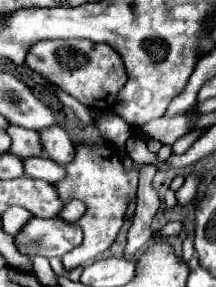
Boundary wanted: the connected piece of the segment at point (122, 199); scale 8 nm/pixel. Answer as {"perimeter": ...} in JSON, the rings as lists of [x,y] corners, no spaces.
{"perimeter":[[[77,145],[77,155],[75,161],[67,165],[67,177],[61,183],[55,183],[57,193],[61,199],[71,201],[71,199],[81,199],[87,203],[87,213],[79,219],[79,227],[85,233],[85,239],[81,247],[75,247],[73,251],[63,255],[63,265],[65,271],[71,271],[75,267],[85,267],[89,265],[97,255],[107,251],[111,243],[115,241],[123,217],[129,207],[129,199],[133,199],[137,191],[137,179],[139,171],[145,167],[145,163],[135,163],[131,169],[125,169],[121,159],[117,157],[115,149],[105,145],[105,147],[87,147],[87,145]]]}

